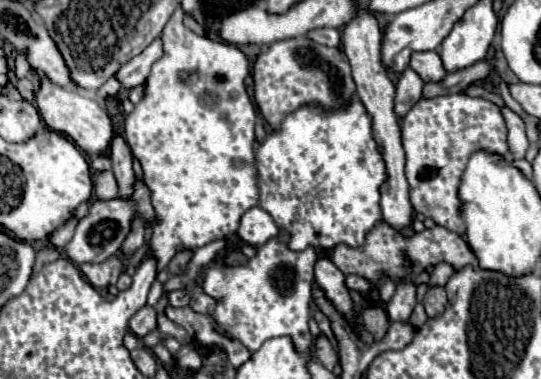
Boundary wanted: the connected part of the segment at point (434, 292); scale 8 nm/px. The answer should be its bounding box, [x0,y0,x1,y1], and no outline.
[423,286,447,318]

